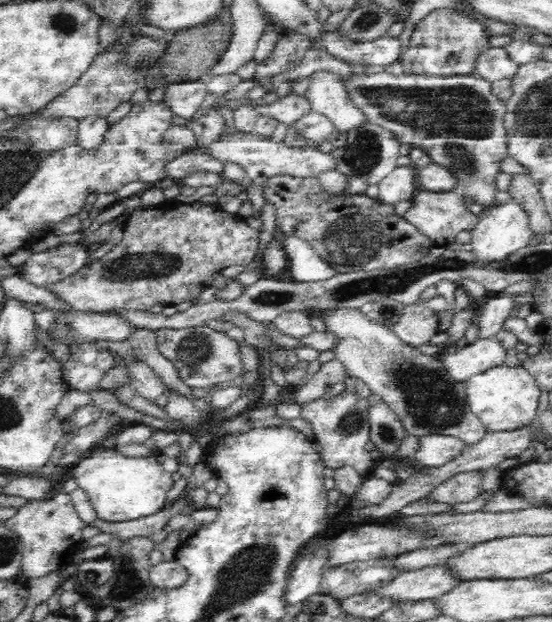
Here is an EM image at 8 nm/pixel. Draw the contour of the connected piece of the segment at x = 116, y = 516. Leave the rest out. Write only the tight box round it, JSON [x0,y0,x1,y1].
[68,447,173,521]

